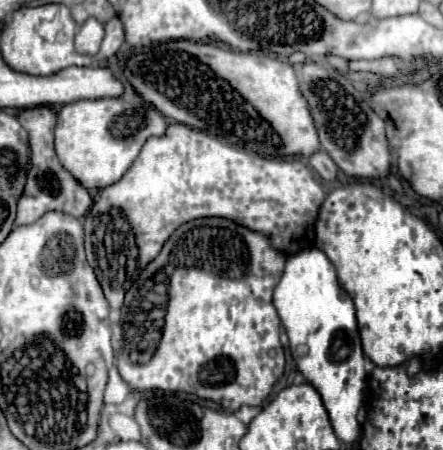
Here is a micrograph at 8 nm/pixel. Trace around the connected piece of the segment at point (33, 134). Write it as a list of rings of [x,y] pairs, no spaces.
[[[40,105],[40,107],[30,107],[30,109],[22,109],[18,111],[18,121],[20,125],[28,131],[28,141],[30,141],[30,171],[28,171],[28,179],[26,179],[26,187],[24,193],[18,201],[18,217],[16,217],[16,225],[30,225],[34,221],[38,221],[44,213],[48,211],[62,211],[68,213],[76,219],[84,217],[92,205],[92,197],[88,193],[86,187],[82,187],[72,173],[68,173],[62,163],[56,157],[54,151],[54,127],[58,121],[58,111],[54,107],[48,105]]]

